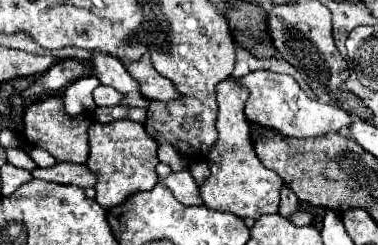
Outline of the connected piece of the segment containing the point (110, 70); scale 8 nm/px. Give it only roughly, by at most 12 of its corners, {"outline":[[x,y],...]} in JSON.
{"outline":[[93,54],[91,68],[101,84],[125,94],[127,106],[149,106],[125,64]]}

